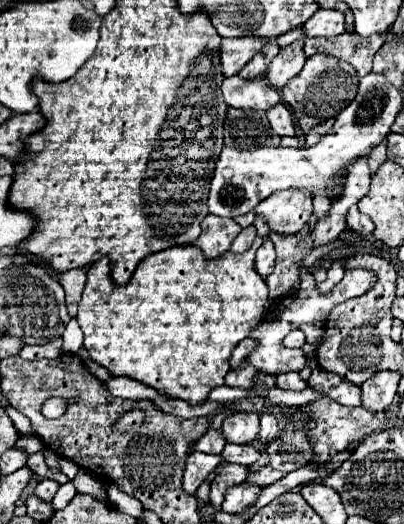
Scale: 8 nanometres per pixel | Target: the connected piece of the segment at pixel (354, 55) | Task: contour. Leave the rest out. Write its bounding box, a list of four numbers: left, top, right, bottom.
[305,33,385,73]

